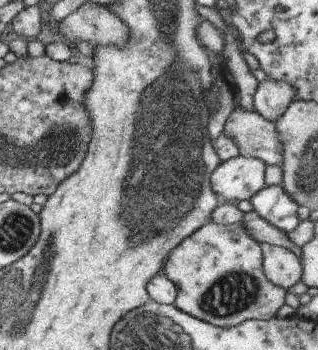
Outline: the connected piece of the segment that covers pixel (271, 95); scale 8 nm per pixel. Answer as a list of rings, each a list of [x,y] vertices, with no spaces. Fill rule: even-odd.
[[[265,79],[258,83],[252,96],[252,105],[265,120],[274,123],[287,108],[294,97],[290,84]]]

